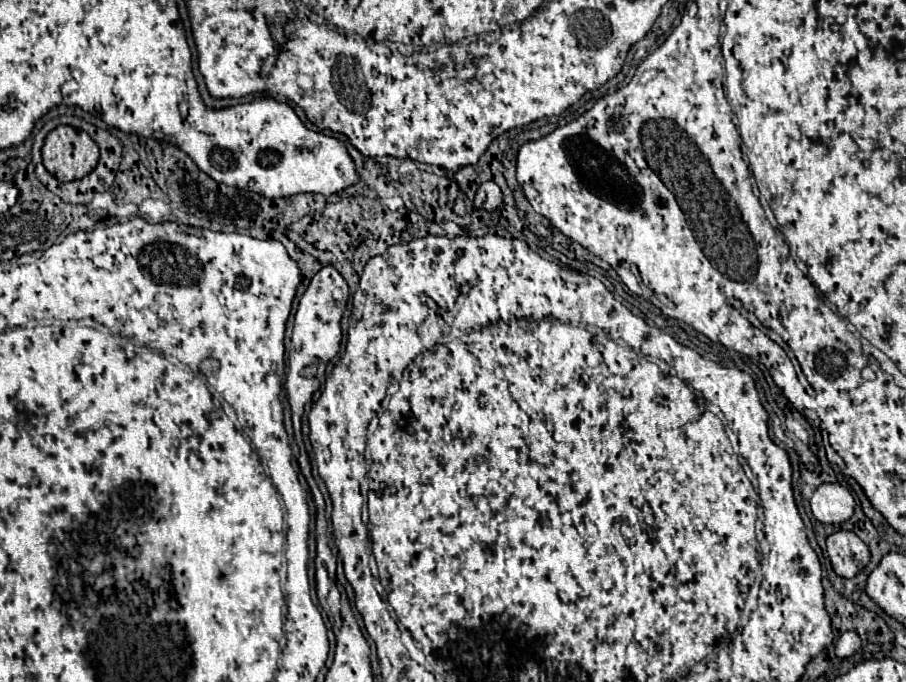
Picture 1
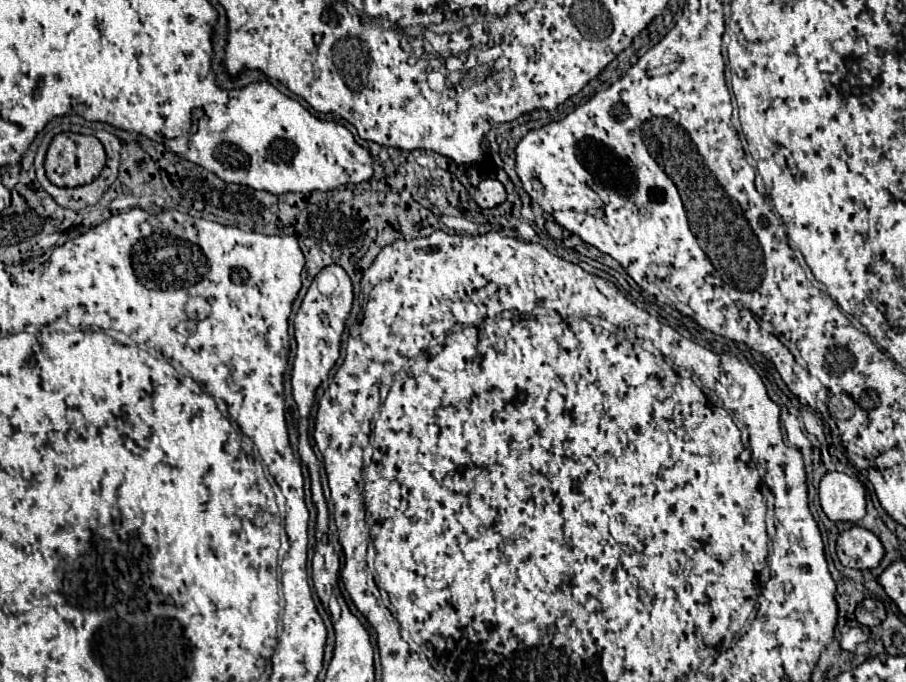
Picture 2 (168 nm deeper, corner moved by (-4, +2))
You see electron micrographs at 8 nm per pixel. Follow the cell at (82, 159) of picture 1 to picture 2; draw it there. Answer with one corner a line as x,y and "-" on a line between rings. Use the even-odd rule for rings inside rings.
60,133
52,139
48,153
46,153
46,177
58,185
58,187
78,187
78,185
86,185
92,179
96,179
100,175
100,171
106,165
106,153
102,143
92,137
92,135
82,135
82,133

